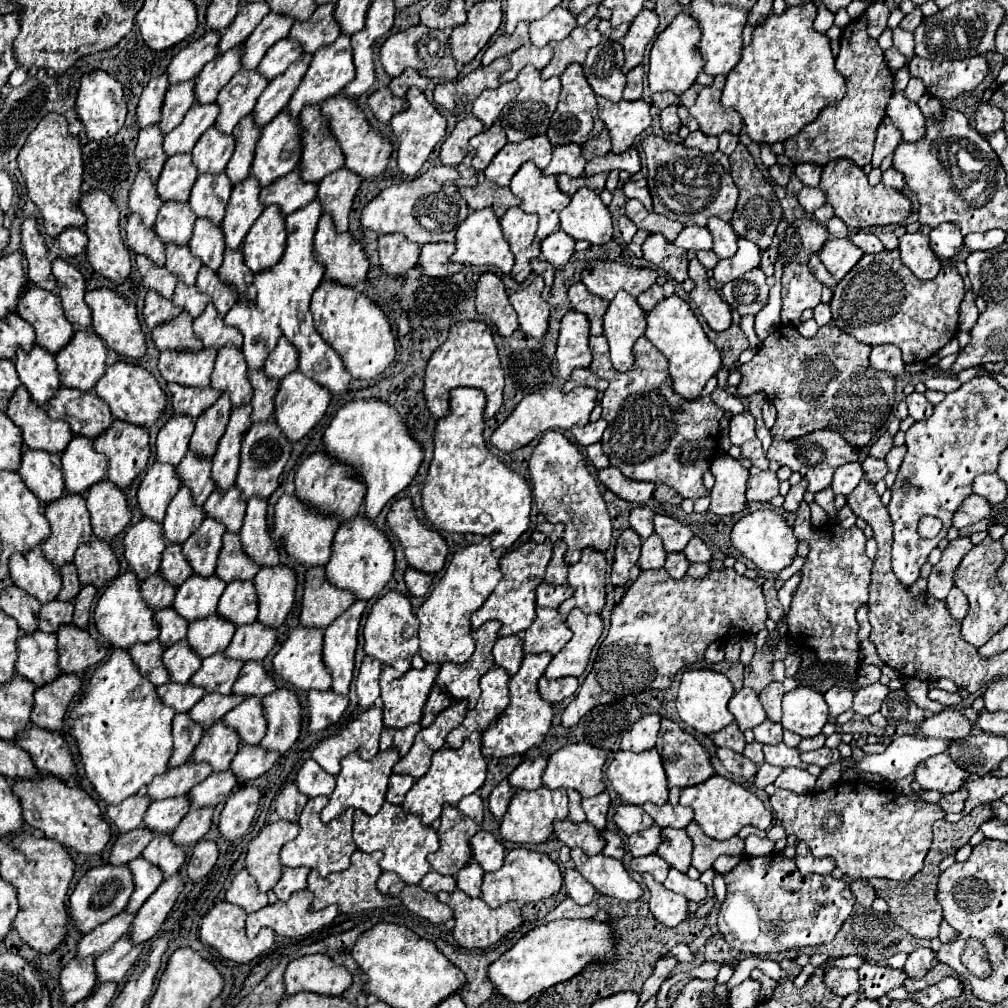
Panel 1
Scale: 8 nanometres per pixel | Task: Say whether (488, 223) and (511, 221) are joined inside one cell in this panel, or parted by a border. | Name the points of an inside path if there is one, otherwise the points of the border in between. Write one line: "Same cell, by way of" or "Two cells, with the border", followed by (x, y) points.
Two cells, with the border (500, 219), (504, 236), (508, 239), (515, 256), (515, 264), (510, 275)

